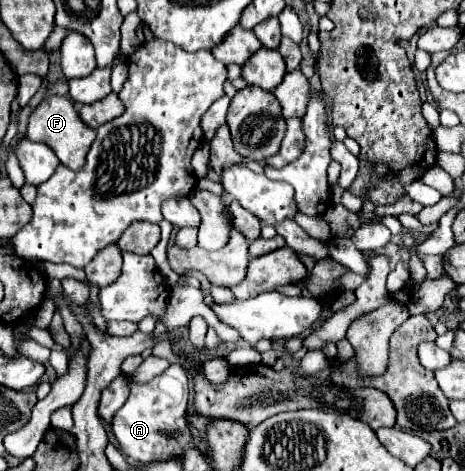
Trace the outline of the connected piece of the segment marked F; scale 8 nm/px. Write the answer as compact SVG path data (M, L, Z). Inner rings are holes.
M50 96L50 98L44 98L36 108L34 112L30 114L30 120L28 120L28 132L26 132L28 140L32 142L42 142L46 146L50 146L58 160L70 168L70 170L80 170L84 168L84 162L86 162L86 154L90 150L90 146L94 144L96 140L96 130L86 126L80 116L78 116L78 110L74 106L74 102L70 98L62 98L62 96Z

